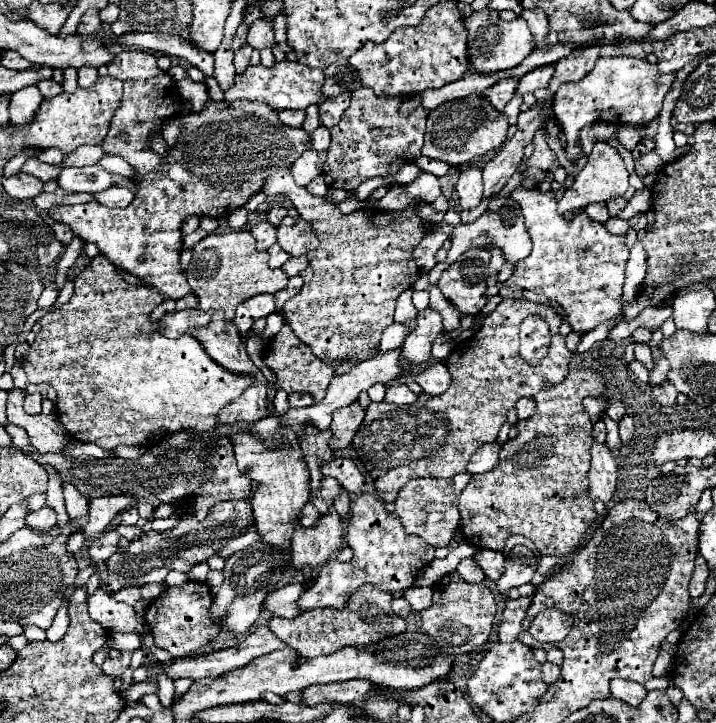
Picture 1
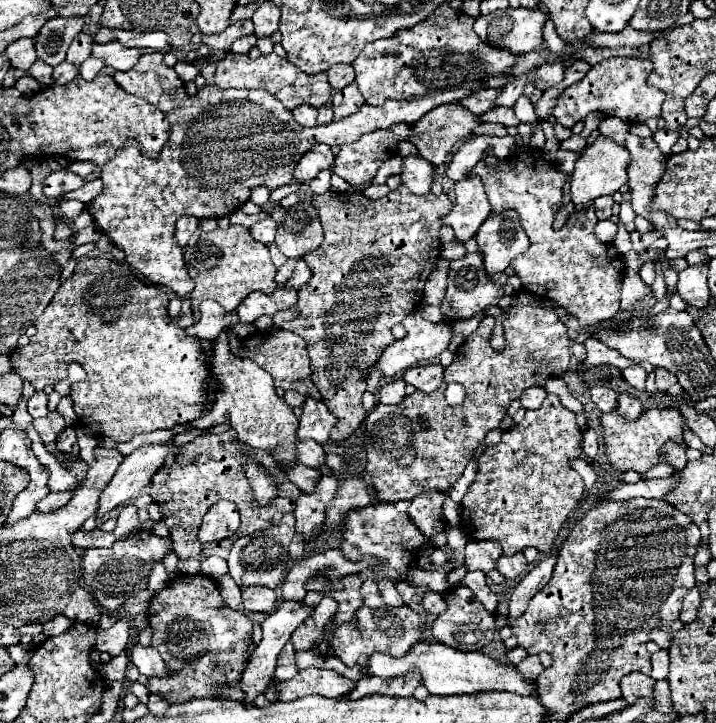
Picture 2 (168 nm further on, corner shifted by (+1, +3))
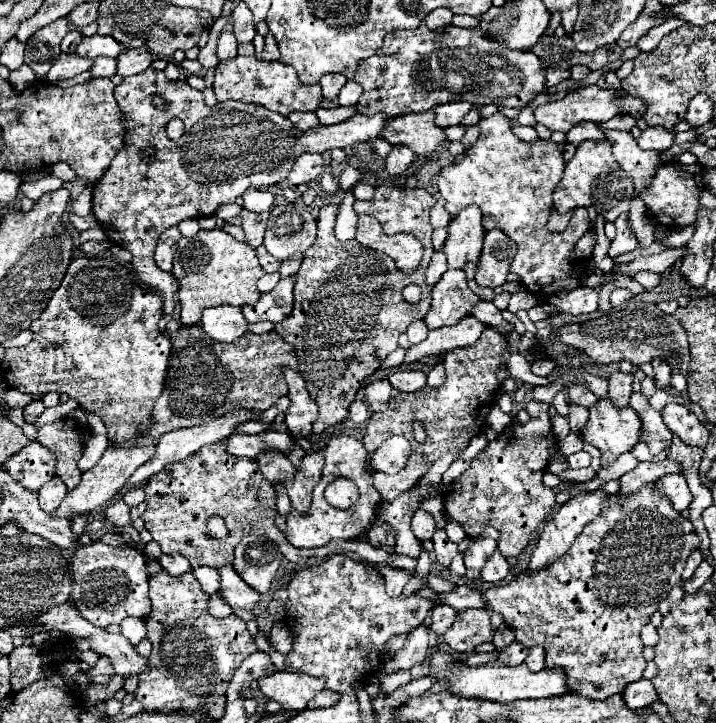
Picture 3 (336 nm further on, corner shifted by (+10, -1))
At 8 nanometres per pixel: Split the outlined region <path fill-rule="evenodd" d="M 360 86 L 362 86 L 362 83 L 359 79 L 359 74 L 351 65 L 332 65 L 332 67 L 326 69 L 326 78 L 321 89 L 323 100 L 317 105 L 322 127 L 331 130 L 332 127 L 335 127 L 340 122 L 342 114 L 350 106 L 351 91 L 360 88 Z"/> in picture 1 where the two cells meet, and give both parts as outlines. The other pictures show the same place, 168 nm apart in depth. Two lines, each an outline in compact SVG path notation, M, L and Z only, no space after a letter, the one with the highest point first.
M332 65L326 69L326 78L322 86L323 98L329 98L354 91L362 86L357 70L351 65Z
M351 92L342 93L341 95L323 98L320 104L318 104L319 109L319 119L321 121L321 126L326 129L332 129L335 127L344 111L350 106Z

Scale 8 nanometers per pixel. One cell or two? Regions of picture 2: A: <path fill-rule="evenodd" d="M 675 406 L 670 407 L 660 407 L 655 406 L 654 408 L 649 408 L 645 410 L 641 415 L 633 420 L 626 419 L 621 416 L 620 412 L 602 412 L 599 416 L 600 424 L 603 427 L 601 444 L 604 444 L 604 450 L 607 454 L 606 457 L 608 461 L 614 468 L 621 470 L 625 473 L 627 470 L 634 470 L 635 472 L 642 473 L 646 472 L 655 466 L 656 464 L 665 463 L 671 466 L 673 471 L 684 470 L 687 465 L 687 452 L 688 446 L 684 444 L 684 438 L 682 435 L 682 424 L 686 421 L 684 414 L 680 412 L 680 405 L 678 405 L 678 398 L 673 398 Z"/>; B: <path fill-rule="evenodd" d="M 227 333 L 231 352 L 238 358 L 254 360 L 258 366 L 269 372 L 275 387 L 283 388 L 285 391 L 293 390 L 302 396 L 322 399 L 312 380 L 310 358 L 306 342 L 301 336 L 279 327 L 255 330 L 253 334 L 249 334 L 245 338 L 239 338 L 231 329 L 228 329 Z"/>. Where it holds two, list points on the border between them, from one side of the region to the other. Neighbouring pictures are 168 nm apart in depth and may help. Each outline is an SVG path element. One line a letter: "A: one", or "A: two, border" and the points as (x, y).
A: two, border (683, 443), (668, 440), (659, 449), (660, 462)
B: one

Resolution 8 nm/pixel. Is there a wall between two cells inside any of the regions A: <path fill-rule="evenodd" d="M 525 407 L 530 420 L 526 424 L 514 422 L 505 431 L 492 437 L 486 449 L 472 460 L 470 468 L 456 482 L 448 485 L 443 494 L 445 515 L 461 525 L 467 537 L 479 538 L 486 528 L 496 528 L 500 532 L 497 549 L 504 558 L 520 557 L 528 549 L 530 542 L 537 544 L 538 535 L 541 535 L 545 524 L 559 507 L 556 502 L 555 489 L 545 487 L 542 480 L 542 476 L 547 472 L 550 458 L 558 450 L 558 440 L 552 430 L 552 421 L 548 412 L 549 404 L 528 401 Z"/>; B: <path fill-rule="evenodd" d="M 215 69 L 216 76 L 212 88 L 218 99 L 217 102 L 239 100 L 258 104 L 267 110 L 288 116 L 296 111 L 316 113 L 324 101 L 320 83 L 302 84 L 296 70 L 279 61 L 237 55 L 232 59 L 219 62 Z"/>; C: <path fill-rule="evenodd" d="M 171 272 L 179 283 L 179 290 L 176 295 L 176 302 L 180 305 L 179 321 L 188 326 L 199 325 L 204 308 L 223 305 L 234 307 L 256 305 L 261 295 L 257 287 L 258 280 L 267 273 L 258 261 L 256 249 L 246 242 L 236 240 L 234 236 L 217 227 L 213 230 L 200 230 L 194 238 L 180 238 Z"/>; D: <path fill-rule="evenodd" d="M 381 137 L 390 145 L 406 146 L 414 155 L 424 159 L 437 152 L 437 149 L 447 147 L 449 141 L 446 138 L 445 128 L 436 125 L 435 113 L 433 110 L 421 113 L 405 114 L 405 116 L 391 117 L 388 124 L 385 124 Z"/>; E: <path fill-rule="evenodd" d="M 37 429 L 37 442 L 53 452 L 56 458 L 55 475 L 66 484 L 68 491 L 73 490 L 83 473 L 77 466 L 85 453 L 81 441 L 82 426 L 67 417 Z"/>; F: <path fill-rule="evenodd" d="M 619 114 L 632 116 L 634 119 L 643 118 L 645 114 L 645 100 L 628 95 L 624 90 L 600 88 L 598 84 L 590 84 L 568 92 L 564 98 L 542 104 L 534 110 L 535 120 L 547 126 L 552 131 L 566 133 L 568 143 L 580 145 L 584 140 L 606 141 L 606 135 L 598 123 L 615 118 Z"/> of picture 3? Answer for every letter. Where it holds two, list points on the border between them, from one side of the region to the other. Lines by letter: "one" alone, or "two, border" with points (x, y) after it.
A: one
B: one
C: one
D: one
E: one
F: two, border (597, 124), (589, 120), (580, 121), (567, 133)

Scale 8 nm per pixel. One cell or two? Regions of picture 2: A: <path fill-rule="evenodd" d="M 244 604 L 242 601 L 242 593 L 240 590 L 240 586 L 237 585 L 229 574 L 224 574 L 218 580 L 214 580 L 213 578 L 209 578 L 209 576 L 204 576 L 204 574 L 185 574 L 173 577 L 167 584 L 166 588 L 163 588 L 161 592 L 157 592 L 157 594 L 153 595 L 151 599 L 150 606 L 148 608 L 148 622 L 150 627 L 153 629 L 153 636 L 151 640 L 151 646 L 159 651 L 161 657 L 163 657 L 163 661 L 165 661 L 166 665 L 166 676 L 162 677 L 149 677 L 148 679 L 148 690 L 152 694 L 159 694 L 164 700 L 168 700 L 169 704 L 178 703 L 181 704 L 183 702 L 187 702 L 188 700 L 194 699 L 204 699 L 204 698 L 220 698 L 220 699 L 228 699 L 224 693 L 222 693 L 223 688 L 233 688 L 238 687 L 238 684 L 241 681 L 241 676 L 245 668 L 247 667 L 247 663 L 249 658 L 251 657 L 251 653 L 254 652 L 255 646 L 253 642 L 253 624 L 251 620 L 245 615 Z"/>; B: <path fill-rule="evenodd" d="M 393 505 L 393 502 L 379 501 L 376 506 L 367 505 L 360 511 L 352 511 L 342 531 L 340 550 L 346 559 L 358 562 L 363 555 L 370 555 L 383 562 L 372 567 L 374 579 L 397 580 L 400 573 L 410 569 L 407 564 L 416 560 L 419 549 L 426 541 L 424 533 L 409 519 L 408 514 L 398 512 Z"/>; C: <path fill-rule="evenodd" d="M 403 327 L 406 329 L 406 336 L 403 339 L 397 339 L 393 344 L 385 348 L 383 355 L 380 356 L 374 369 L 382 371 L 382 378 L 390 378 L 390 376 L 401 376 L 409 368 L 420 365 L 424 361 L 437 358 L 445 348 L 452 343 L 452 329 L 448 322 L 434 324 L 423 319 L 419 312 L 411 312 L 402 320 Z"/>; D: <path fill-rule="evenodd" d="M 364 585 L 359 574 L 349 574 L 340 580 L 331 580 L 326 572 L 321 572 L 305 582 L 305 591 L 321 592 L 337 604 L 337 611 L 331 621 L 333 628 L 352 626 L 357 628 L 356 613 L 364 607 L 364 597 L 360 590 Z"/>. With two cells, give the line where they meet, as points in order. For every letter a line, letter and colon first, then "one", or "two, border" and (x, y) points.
A: two, border (216, 581), (218, 592), (224, 603), (232, 609), (243, 611)
B: one
C: one
D: one

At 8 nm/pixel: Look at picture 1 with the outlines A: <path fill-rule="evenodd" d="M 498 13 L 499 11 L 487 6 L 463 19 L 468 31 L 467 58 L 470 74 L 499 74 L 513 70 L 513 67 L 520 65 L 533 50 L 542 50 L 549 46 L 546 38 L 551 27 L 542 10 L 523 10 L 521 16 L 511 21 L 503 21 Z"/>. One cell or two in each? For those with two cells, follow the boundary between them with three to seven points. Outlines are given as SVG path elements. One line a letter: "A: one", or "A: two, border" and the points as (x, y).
A: two, border (522, 16), (531, 35), (534, 49)

